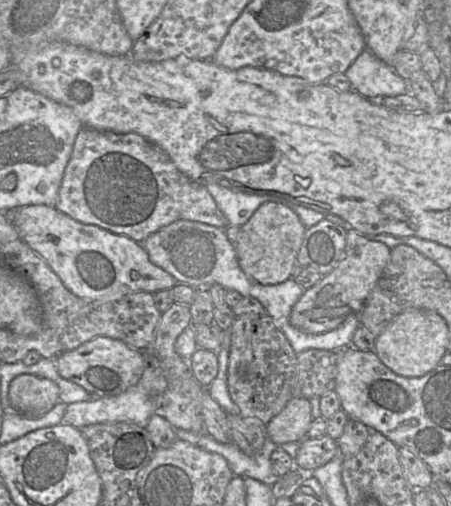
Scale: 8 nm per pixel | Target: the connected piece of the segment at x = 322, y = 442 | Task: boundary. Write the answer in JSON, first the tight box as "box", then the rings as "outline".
{"box":[295,434,339,470],"outline":[[[327,434],[320,438],[305,438],[295,459],[295,467],[312,470],[324,466],[339,455],[338,442]]]}

